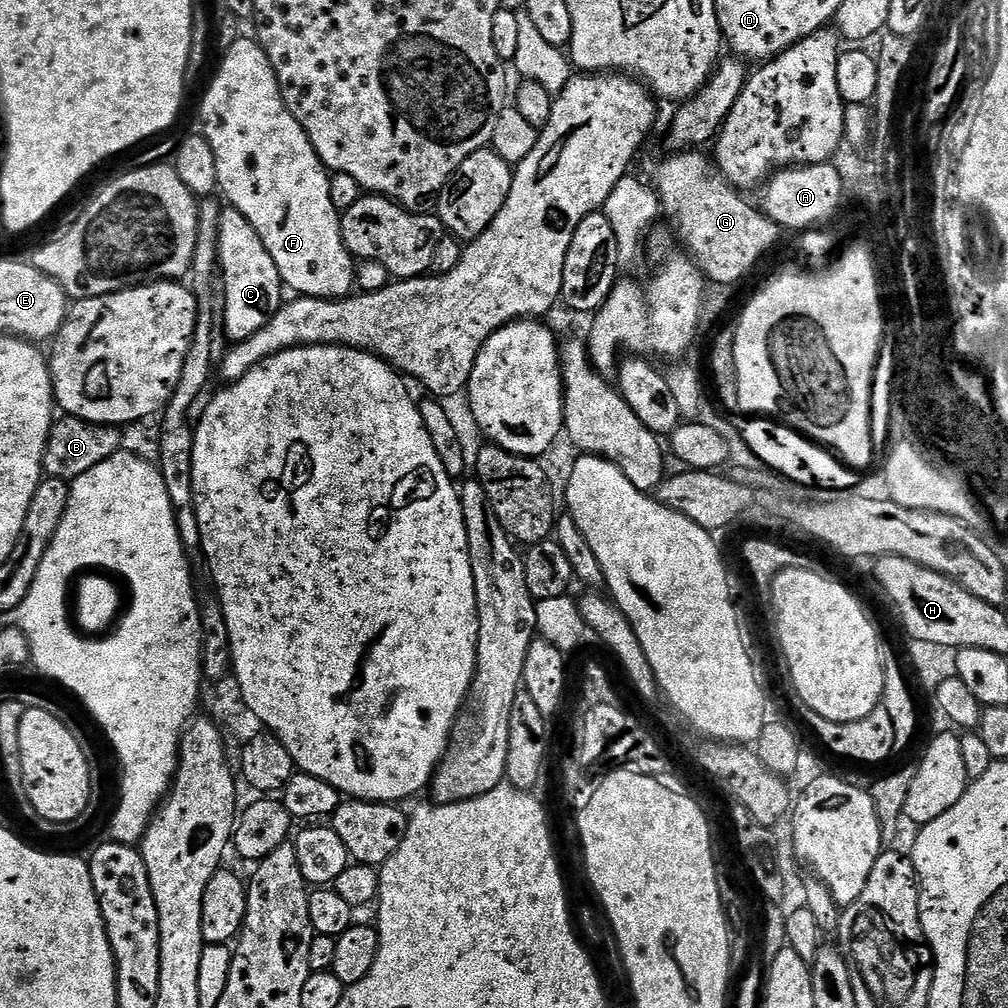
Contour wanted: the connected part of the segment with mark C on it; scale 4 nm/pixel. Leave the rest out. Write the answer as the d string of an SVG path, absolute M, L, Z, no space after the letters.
M231 206L223 209L218 222L218 276L224 279L224 332L229 341L239 342L258 334L258 330L270 322L272 314L282 307L286 288L278 274L278 266L274 266L274 258L270 258L262 238L258 238L258 230L254 230L254 226L246 222L246 217Z

